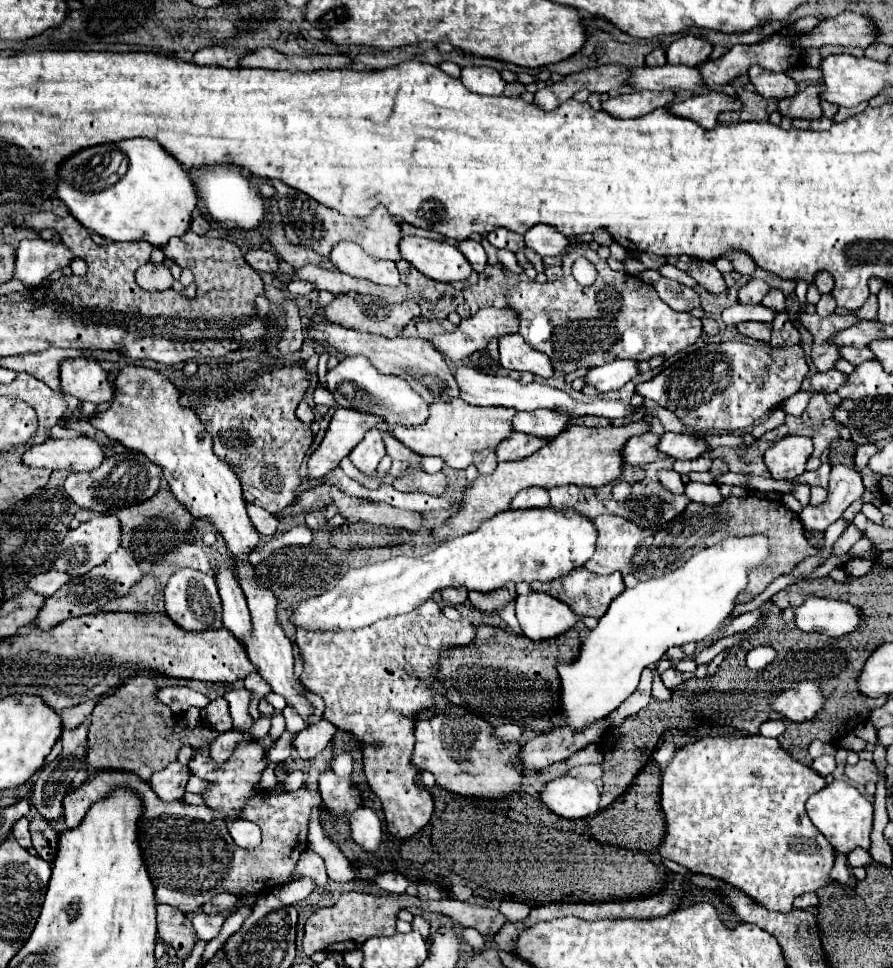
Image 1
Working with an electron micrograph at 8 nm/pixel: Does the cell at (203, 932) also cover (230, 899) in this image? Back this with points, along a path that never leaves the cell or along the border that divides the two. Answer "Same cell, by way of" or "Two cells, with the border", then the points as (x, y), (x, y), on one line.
Two cells, with the border (200, 910), (202, 912), (205, 912), (206, 914), (217, 914), (225, 913), (228, 910), (237, 909)

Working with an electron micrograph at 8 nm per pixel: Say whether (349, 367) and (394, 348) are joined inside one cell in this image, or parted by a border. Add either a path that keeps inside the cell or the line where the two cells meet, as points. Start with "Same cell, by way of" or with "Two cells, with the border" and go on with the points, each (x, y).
Two cells, with the border (346, 357), (363, 356), (382, 374), (401, 376), (412, 385), (412, 388), (429, 405)

